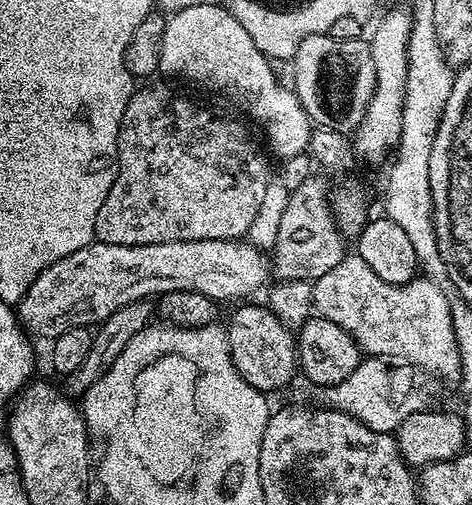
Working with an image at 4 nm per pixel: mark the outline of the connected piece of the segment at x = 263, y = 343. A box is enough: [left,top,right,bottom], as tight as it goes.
[226,301,298,393]

